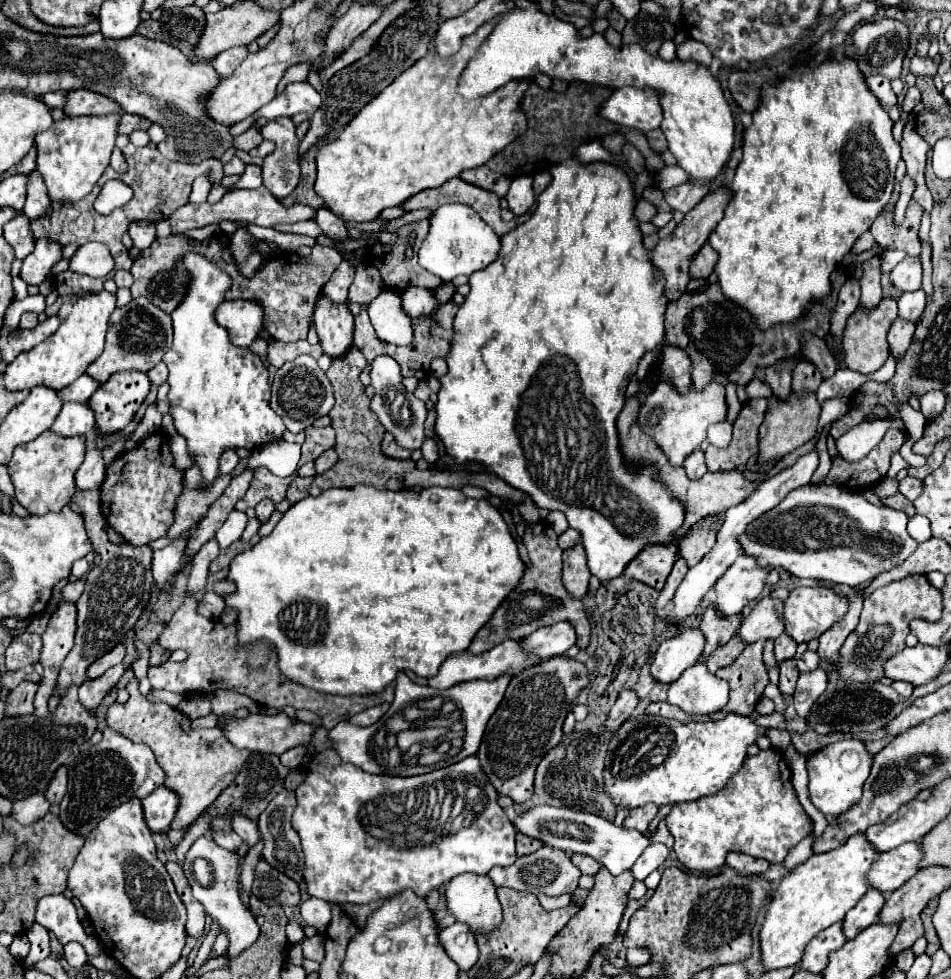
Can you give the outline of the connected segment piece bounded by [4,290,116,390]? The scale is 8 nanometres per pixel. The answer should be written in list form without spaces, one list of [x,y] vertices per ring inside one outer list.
[[[102,290],[100,294],[78,296],[76,302],[62,304],[58,312],[60,328],[56,330],[56,334],[52,334],[32,350],[22,352],[14,362],[10,362],[4,372],[4,386],[8,390],[24,390],[24,388],[34,388],[44,384],[62,390],[68,384],[72,384],[76,378],[80,378],[86,372],[86,368],[104,350],[108,320],[114,308],[116,308],[116,294],[106,290]]]

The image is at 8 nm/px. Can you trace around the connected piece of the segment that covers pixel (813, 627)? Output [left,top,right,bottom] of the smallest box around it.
[784,588,848,642]

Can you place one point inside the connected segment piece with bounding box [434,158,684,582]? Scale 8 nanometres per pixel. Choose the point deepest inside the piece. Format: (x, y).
(573, 301)

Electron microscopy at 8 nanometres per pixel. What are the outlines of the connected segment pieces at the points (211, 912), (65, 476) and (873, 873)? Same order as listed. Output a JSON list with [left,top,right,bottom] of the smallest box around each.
[[182,836,260,960],[8,430,86,514],[868,842,924,894]]

